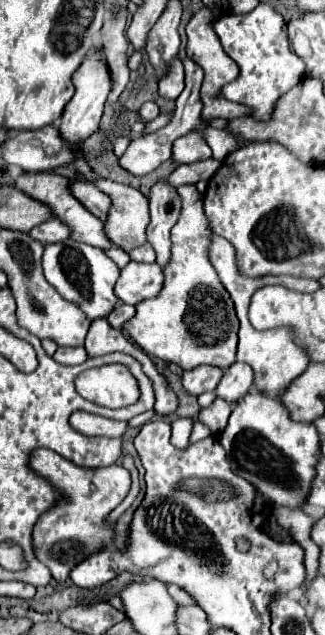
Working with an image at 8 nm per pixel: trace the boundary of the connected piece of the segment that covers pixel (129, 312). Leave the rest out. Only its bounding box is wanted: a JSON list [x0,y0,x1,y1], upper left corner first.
[108,303,136,329]

